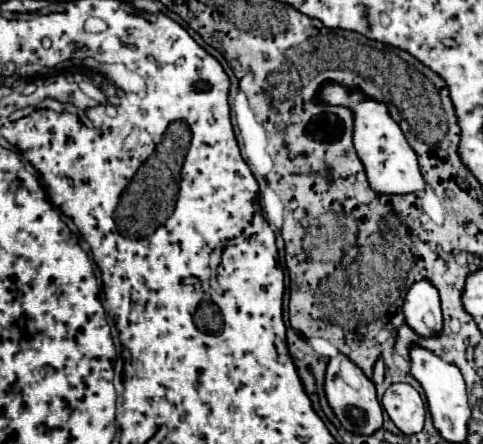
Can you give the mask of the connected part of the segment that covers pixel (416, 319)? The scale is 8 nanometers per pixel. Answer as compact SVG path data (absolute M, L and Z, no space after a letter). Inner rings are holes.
M418 280L410 286L404 300L404 320L420 336L434 336L442 330L438 290L432 282Z

